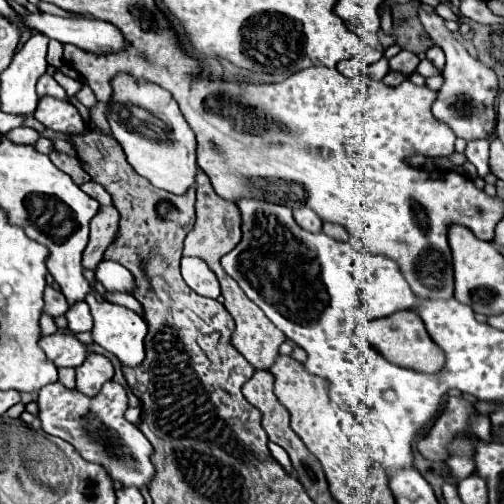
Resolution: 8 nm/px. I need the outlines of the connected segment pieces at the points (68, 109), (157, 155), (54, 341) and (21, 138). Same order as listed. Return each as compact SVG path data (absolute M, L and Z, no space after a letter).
M41 97L35 109L35 119L63 135L83 135L89 131L77 107L55 97Z
M119 75L113 81L115 97L109 103L107 119L113 137L123 147L131 167L149 179L155 187L175 195L185 195L197 181L197 143L191 127L179 111L177 101L159 85Z
M53 333L49 337L43 337L39 345L55 367L77 367L79 363L83 363L83 357L87 357L85 345L75 339L75 335Z
M17 127L17 129L11 129L9 131L13 143L25 143L25 145L35 145L37 139L39 139L39 133L31 127Z

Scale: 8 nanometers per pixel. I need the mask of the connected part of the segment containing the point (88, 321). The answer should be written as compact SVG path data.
M77 301L73 305L69 305L65 319L69 323L69 329L73 333L81 333L81 331L91 331L93 327L93 317L89 313L89 305L85 301Z

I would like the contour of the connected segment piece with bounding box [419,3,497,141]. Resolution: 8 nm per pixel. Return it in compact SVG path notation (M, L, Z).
M421 3L419 5L419 19L421 19L425 31L429 33L429 37L445 51L445 57L447 57L447 63L443 67L445 83L439 89L437 101L433 105L433 115L439 121L447 123L455 131L455 135L463 137L465 141L487 137L495 125L495 109L493 109L493 103L497 97L495 73L491 69L483 67L483 63L479 63L479 59L469 55L463 41L457 41L453 37L453 33L445 27L445 19L435 13L435 7Z

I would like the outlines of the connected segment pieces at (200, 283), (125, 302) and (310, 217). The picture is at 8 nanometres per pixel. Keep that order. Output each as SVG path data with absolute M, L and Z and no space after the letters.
M183 257L181 259L181 271L183 271L183 279L189 283L189 287L193 291L197 291L203 297L219 297L219 281L215 277L215 273L207 267L207 263L199 257Z
M105 295L105 299L111 301L111 303L117 303L117 305L123 305L127 309L135 311L139 317L143 317L143 307L133 295Z
M299 207L299 209L293 209L293 217L297 221L297 225L305 231L311 231L311 233L319 233L321 231L321 225L323 221L319 219L319 215L315 215L315 211L307 209L307 207Z

